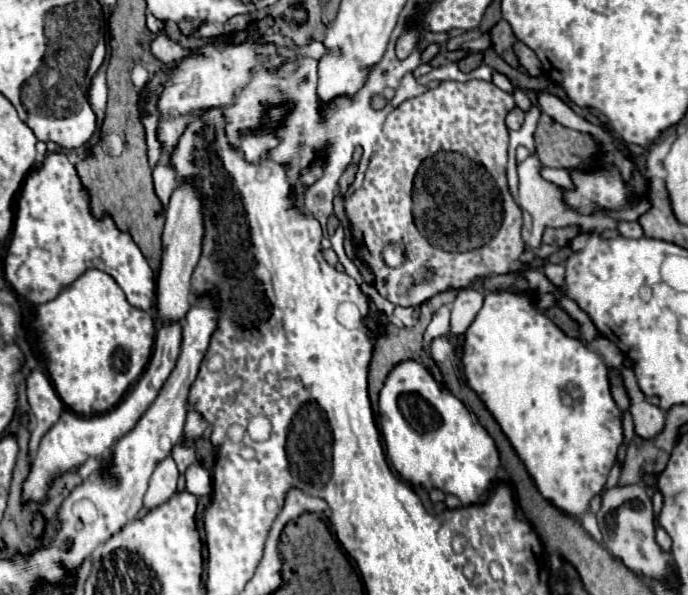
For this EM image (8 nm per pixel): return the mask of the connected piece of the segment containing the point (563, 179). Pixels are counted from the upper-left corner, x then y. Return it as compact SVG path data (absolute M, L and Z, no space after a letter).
M544 167L541 170L541 175L547 181L550 181L560 187L563 187L567 190L573 190L574 184L570 179L568 172L564 169L555 169Z

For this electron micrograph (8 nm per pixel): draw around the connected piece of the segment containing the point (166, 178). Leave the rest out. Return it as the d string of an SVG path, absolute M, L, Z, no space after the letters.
M168 160L154 166L154 188L156 188L158 198L166 206L168 200L170 200L170 194L176 188L176 172L174 172L174 166Z

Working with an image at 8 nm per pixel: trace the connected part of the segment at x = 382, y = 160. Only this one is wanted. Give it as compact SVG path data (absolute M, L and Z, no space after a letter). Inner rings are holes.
M444 80L436 88L430 88L424 94L412 100L406 100L398 108L394 108L388 114L382 134L374 146L362 188L350 196L350 202L346 198L346 214L352 222L356 256L364 260L374 272L374 286L380 292L380 296L400 306L418 306L428 298L432 298L434 294L444 292L448 288L468 288L480 276L508 274L508 272L528 280L528 286L532 292L554 294L558 306L578 324L578 330L586 340L586 344L590 344L602 356L604 364L610 370L620 370L624 388L630 400L630 414L634 418L636 434L642 438L654 438L656 434L660 434L664 426L664 414L658 406L646 400L644 392L638 388L632 368L624 366L624 354L618 350L618 346L606 340L598 332L590 316L582 312L574 300L564 296L540 270L520 260L526 252L526 244L520 234L522 210L514 202L506 184L508 128L504 124L504 118L514 106L516 104L512 96L502 92L498 86L490 82ZM390 244L400 244L404 248L406 264L402 268L390 268L384 262L382 252Z

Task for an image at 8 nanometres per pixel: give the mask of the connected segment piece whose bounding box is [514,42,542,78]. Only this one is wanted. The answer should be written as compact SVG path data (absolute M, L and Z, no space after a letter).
M522 42L514 44L514 52L518 56L520 66L526 70L526 74L532 76L532 78L538 78L540 72L542 72L542 66L540 66L540 60L536 58L536 54L526 44L522 44Z

